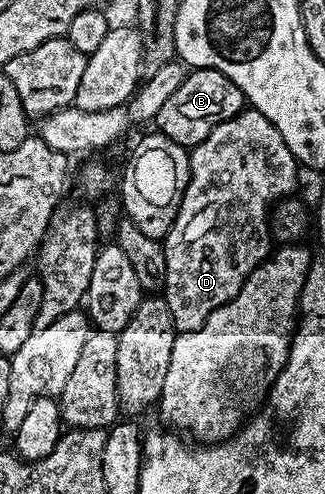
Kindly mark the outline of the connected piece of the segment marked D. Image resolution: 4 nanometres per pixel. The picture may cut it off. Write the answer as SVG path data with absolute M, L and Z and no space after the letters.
M245 109L239 111L234 117L230 117L226 121L222 121L222 125L218 125L210 133L210 137L206 137L206 141L199 143L197 147L191 148L190 158L188 161L188 184L184 190L182 197L182 205L176 214L174 225L168 234L162 240L164 256L166 257L166 265L162 269L164 275L164 288L162 294L164 300L170 305L170 317L174 321L177 332L193 331L198 329L206 321L206 317L210 317L210 313L214 313L214 309L218 309L222 305L226 305L226 301L230 301L238 293L238 289L242 287L248 274L264 262L270 254L270 232L268 230L268 217L270 208L277 201L291 196L292 191L296 187L296 171L298 172L298 164L294 153L290 153L290 149L286 149L286 141L282 141L282 133L278 133L278 129L274 129L274 125L270 125L270 121L266 121L266 117L262 117L262 113Z

